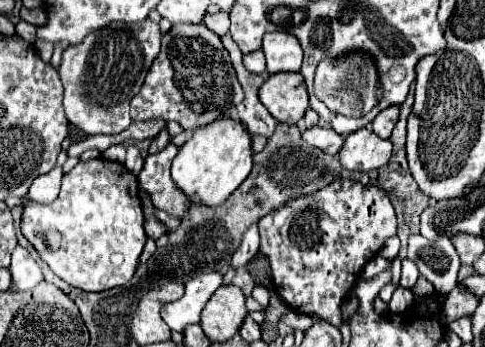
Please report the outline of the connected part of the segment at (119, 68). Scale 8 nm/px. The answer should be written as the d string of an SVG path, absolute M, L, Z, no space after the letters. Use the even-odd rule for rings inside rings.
M146 20L146 22L136 22L136 24L122 24L114 22L102 30L92 32L88 38L84 38L82 44L68 46L62 52L62 66L58 70L60 80L64 84L64 110L66 118L72 126L80 128L84 134L94 136L94 134L120 134L126 130L132 120L130 120L130 100L134 94L140 92L142 82L160 52L160 28L156 22Z

